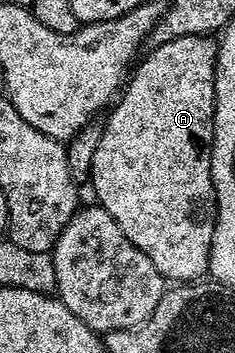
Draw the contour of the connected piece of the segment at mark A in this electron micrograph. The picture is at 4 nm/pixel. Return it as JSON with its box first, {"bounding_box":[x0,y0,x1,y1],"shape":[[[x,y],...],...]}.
{"bounding_box":[90,36,218,282],"shape":[[[185,36],[151,47],[149,50],[150,53],[147,51],[137,61],[124,91],[117,97],[113,107],[109,109],[108,115],[110,117],[106,120],[106,129],[103,130],[102,137],[99,138],[98,145],[94,148],[94,157],[90,160],[90,180],[94,183],[95,194],[98,195],[97,203],[104,210],[108,210],[108,214],[112,214],[112,218],[116,218],[116,222],[120,226],[120,230],[124,230],[128,242],[132,242],[132,246],[136,246],[144,254],[148,254],[148,258],[152,258],[152,266],[156,266],[156,270],[160,270],[160,274],[166,277],[167,281],[194,282],[205,277],[210,267],[210,243],[212,242],[216,211],[210,151],[214,133],[214,67],[218,57],[218,45],[210,36]]]}

